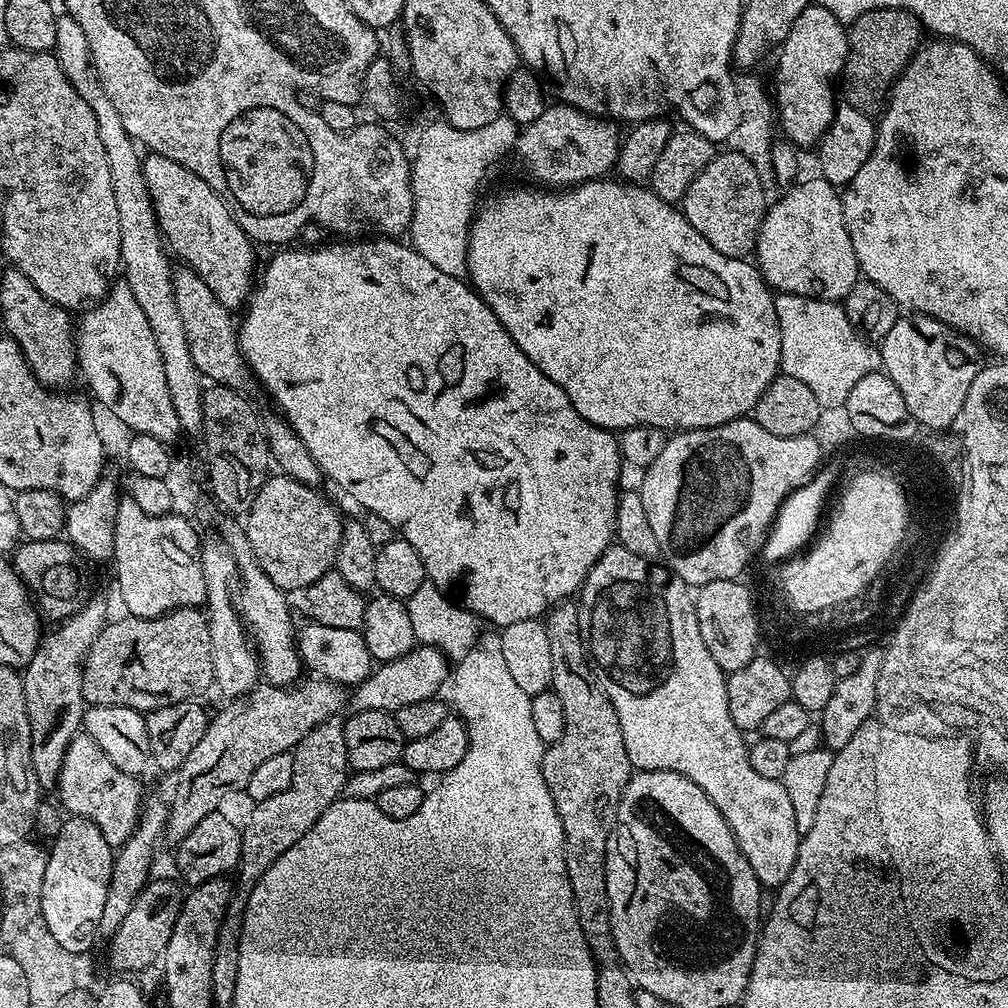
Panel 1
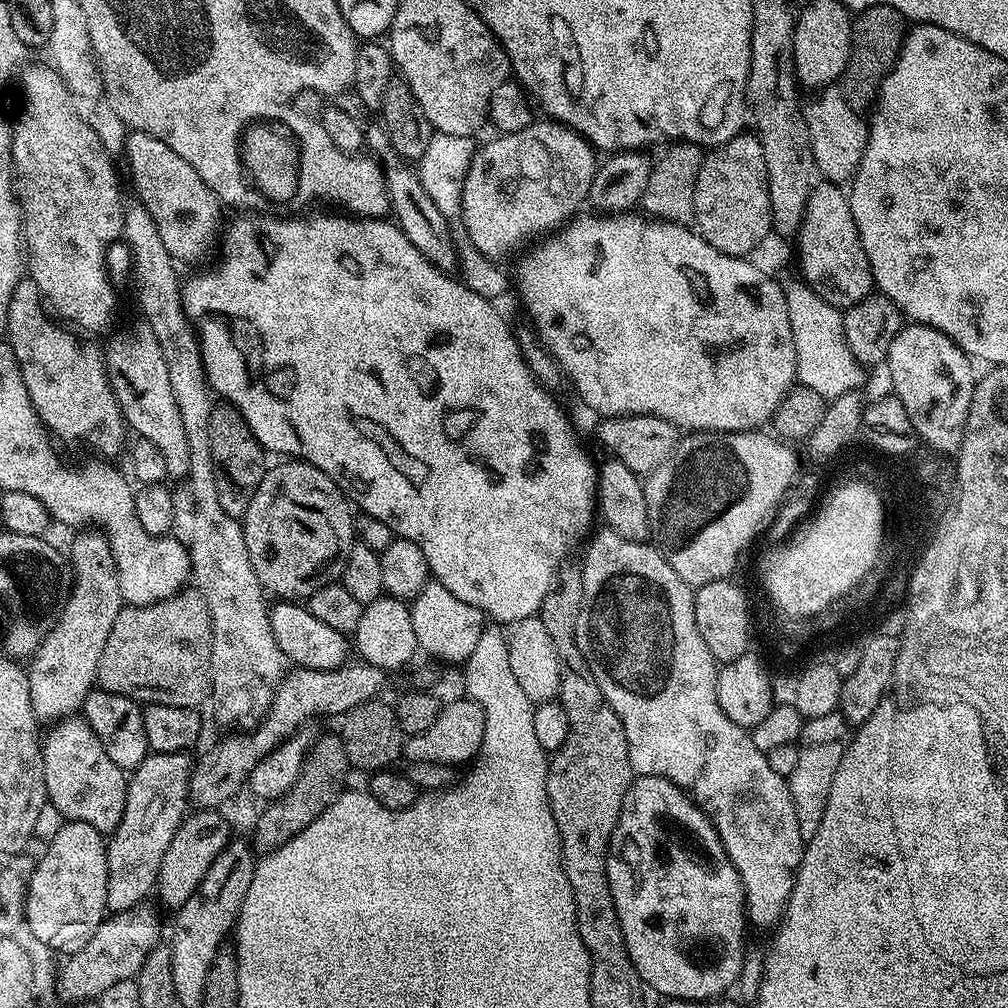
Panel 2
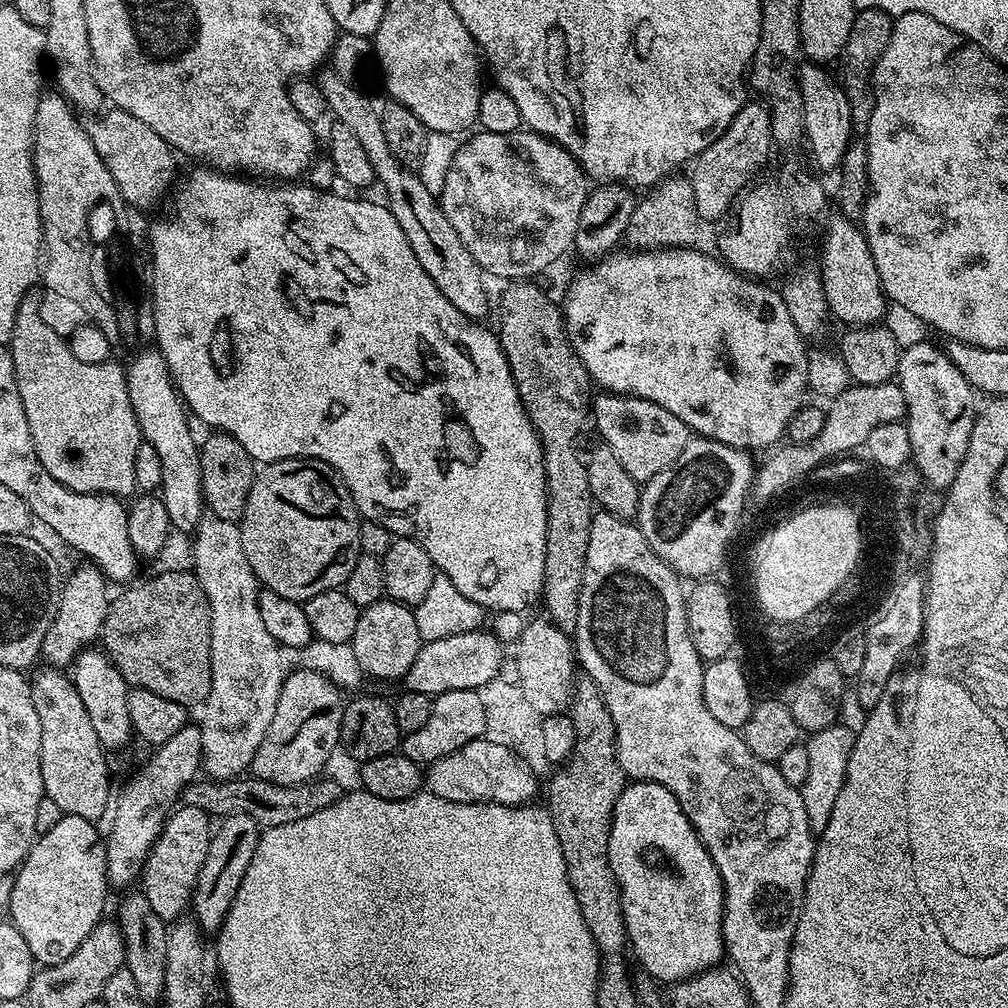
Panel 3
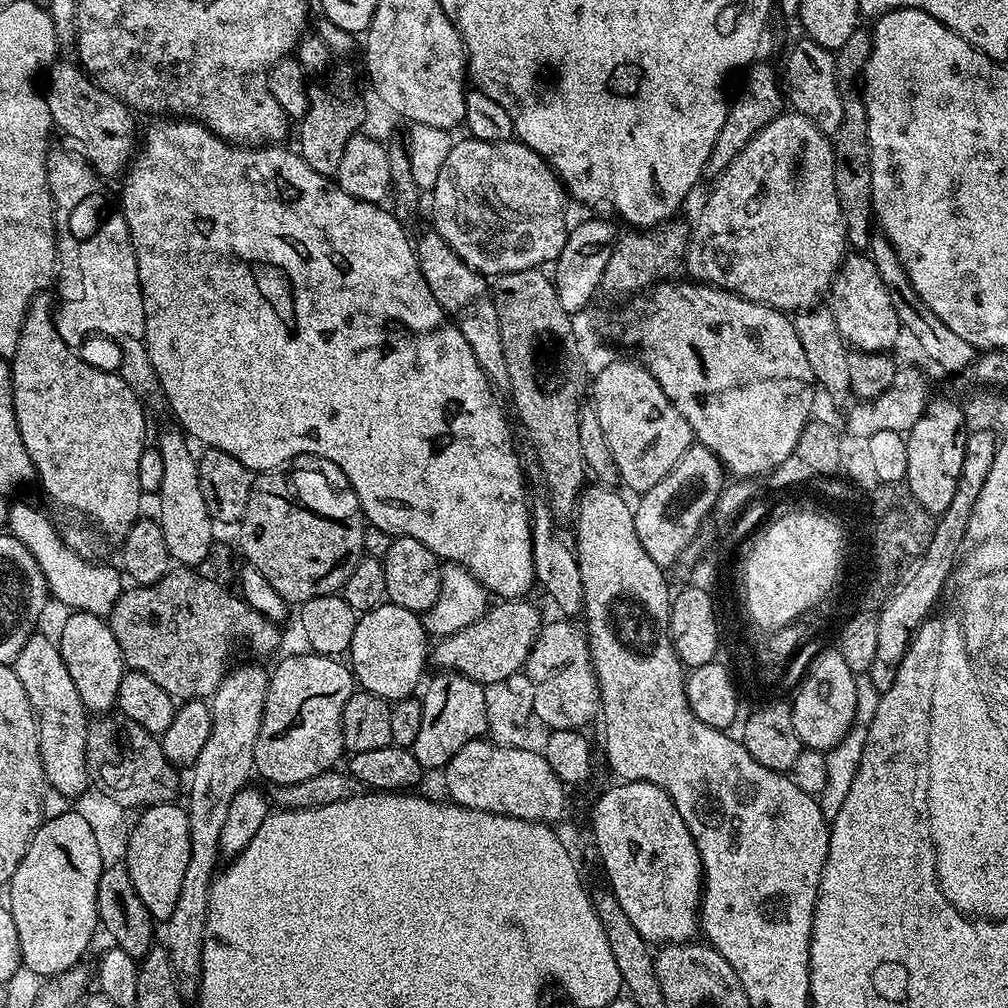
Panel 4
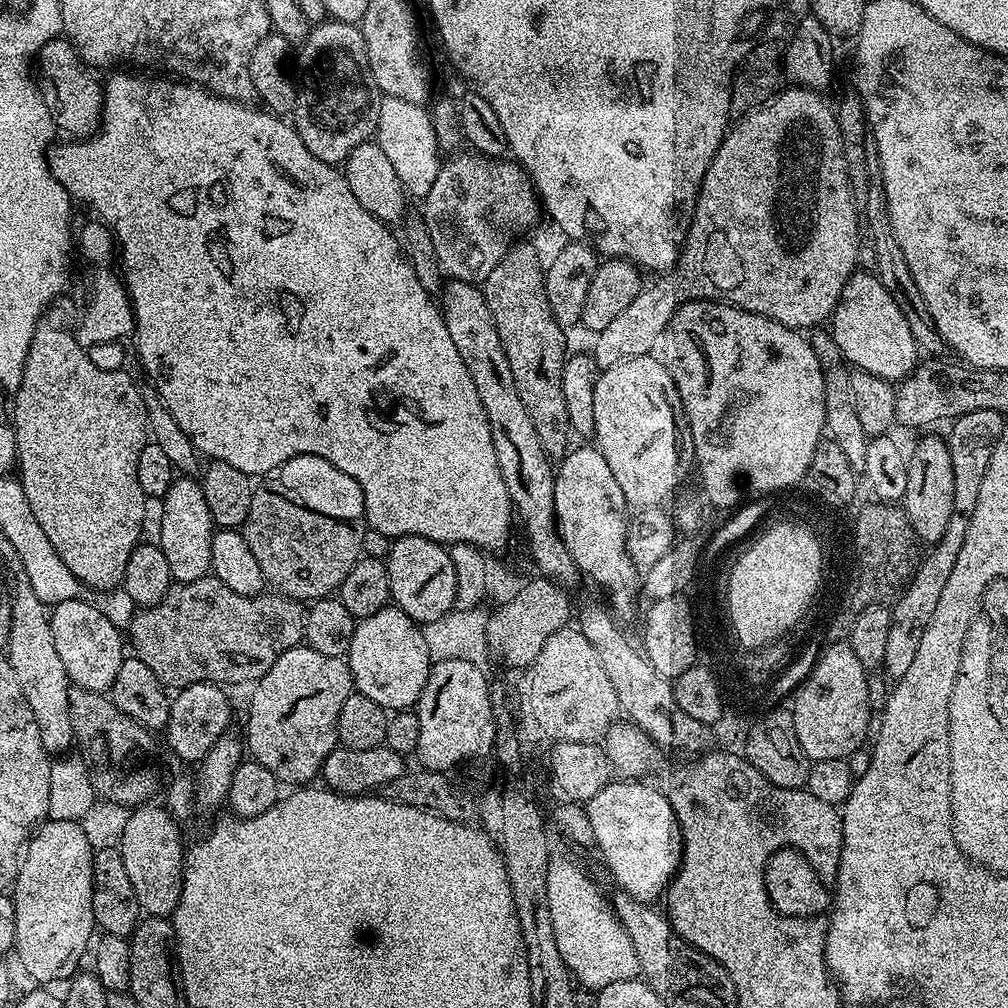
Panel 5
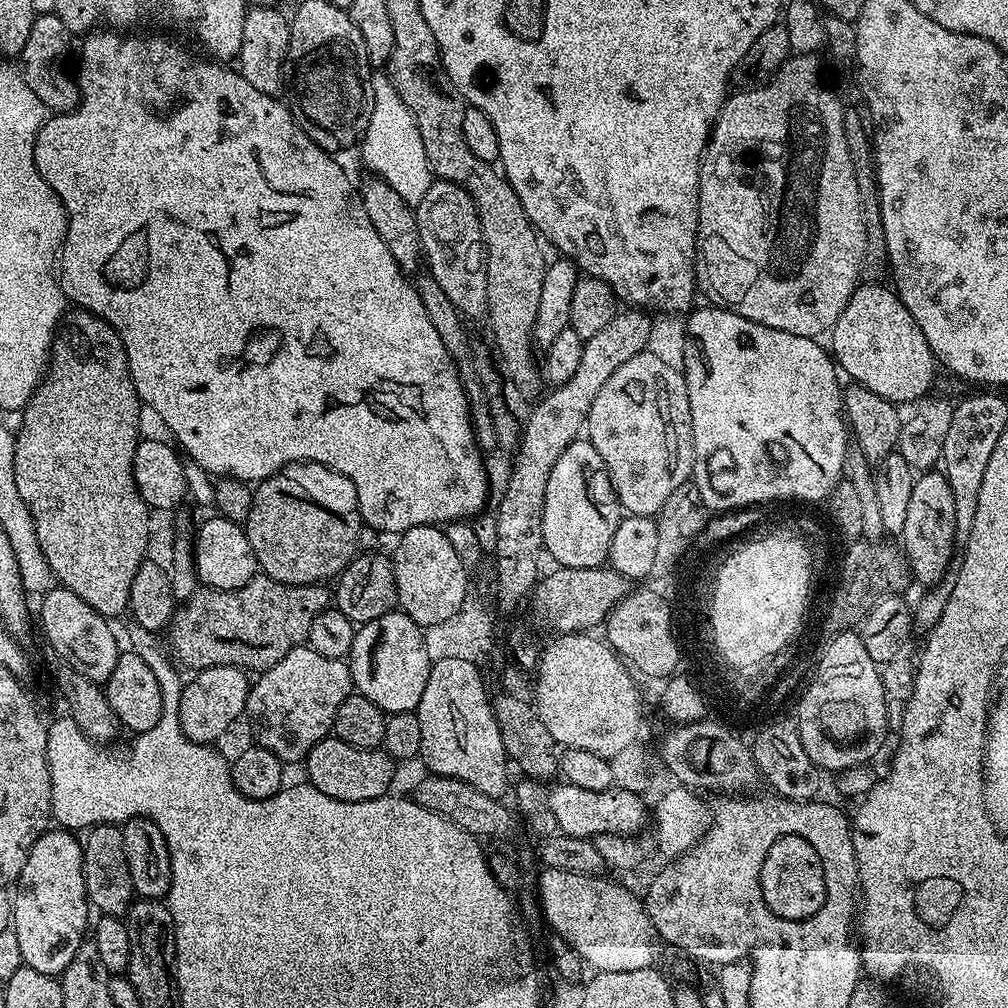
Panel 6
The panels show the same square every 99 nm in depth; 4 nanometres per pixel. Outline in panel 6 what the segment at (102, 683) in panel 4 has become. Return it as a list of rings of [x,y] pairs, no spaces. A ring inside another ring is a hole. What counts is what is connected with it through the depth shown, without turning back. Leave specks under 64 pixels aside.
[[[63,586],[51,588],[43,593],[40,604],[40,624],[44,627],[44,636],[48,644],[57,652],[63,663],[72,667],[86,679],[106,682],[120,657],[112,625],[98,610],[86,606],[74,590]]]

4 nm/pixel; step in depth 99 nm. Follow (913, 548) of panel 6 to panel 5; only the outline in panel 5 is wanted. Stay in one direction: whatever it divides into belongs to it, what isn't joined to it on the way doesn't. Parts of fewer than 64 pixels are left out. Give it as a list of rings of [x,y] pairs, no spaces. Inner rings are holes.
[[[924,436],[916,444],[916,449],[908,456],[908,477],[906,494],[902,501],[905,514],[908,515],[913,534],[921,545],[937,544],[950,526],[950,518],[956,515],[954,510],[954,466],[950,466],[950,450],[947,439],[940,436]]]

